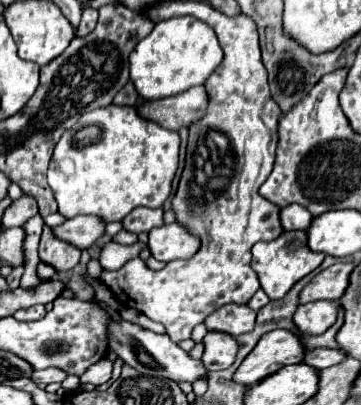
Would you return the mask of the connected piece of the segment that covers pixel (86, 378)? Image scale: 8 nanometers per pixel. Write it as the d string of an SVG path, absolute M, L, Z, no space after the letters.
M101 358L81 374L81 382L91 382L99 386L111 378L111 370L113 370L113 362L109 358Z

